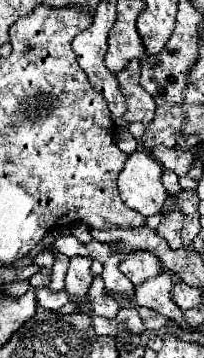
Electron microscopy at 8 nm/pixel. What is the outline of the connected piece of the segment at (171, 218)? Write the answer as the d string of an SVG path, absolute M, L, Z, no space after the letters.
M173 209L169 213L165 213L163 221L159 223L159 233L167 239L171 249L181 249L183 241L181 241L181 223L183 223L183 213L179 209Z

